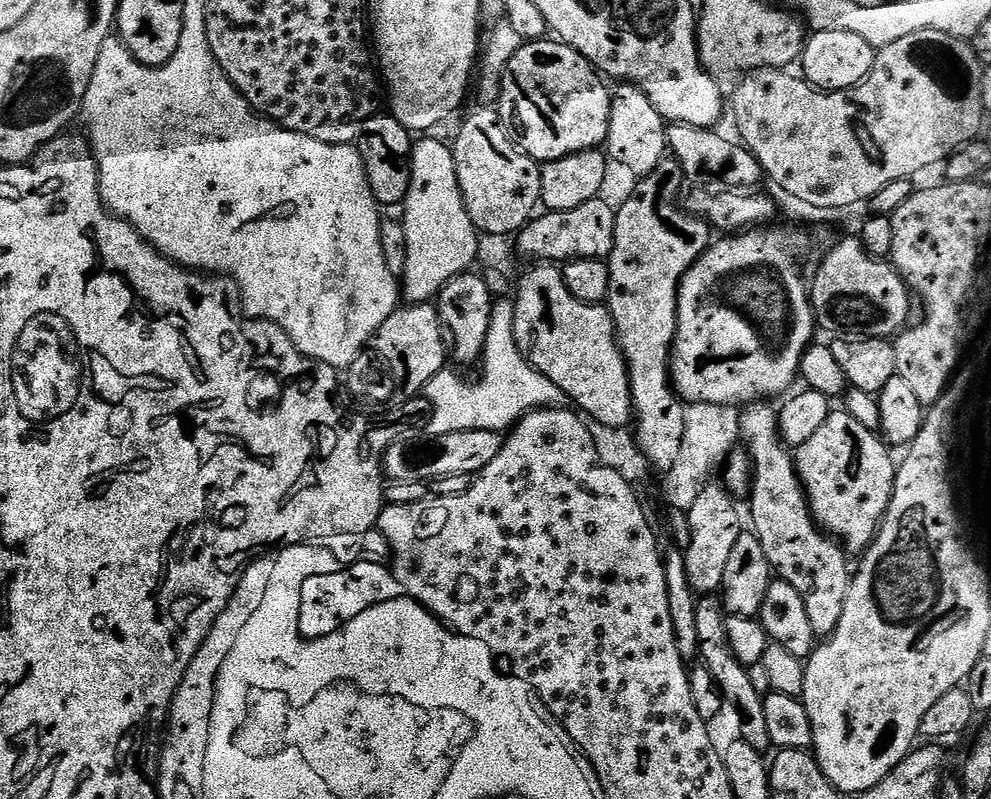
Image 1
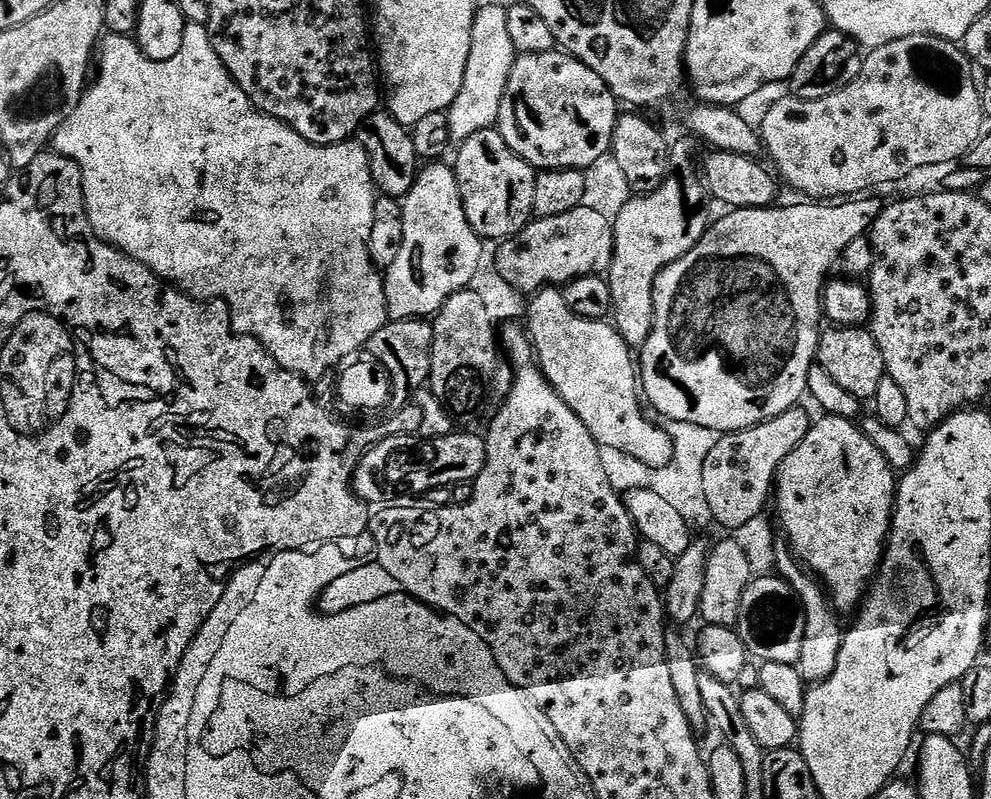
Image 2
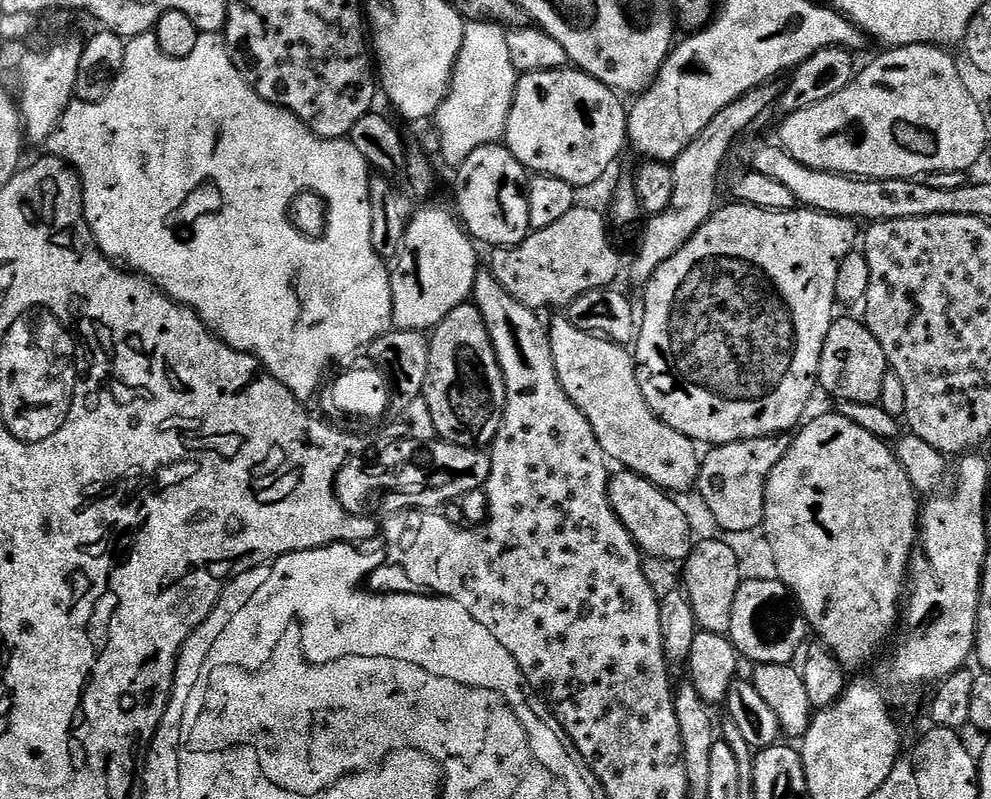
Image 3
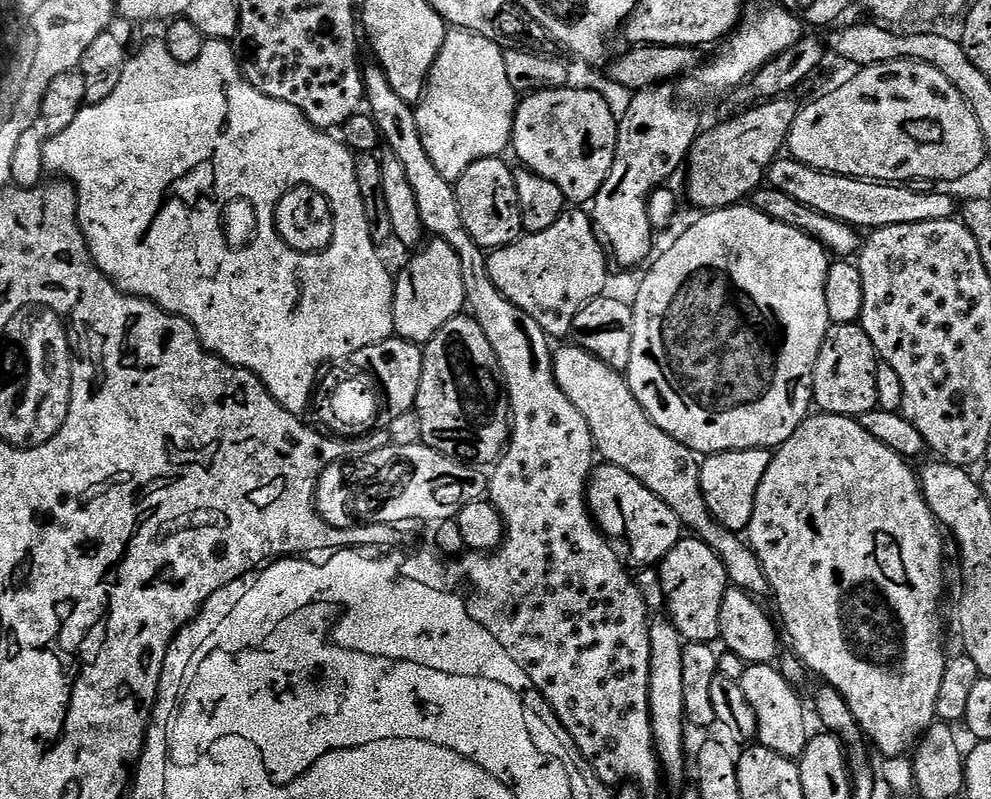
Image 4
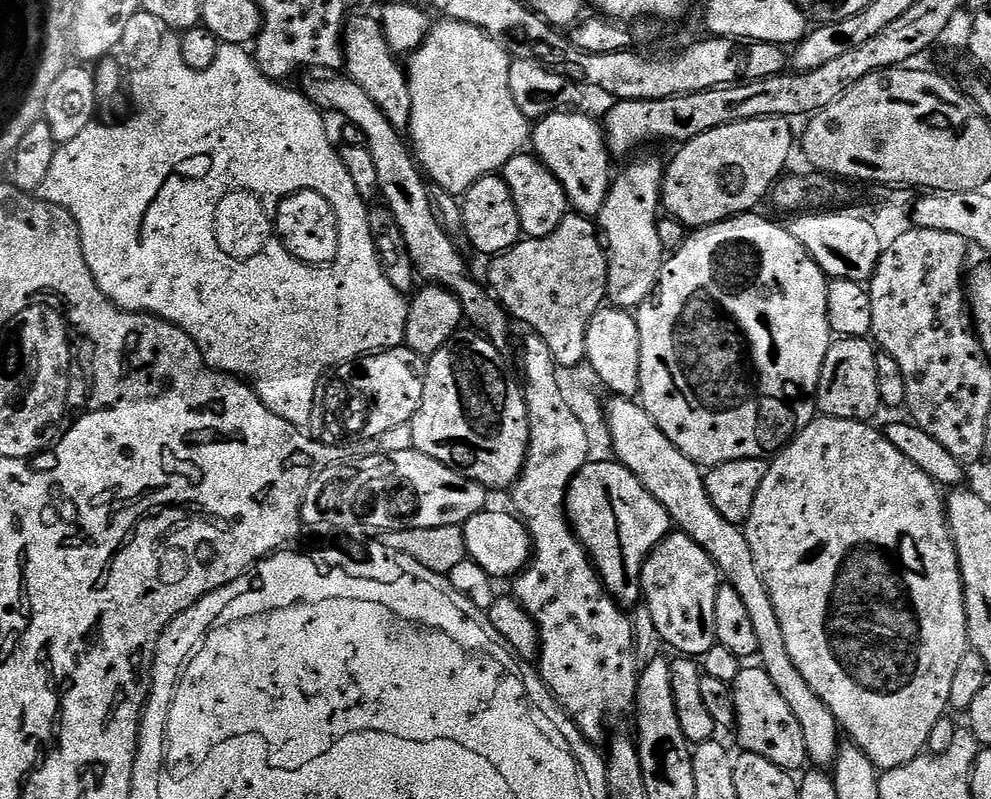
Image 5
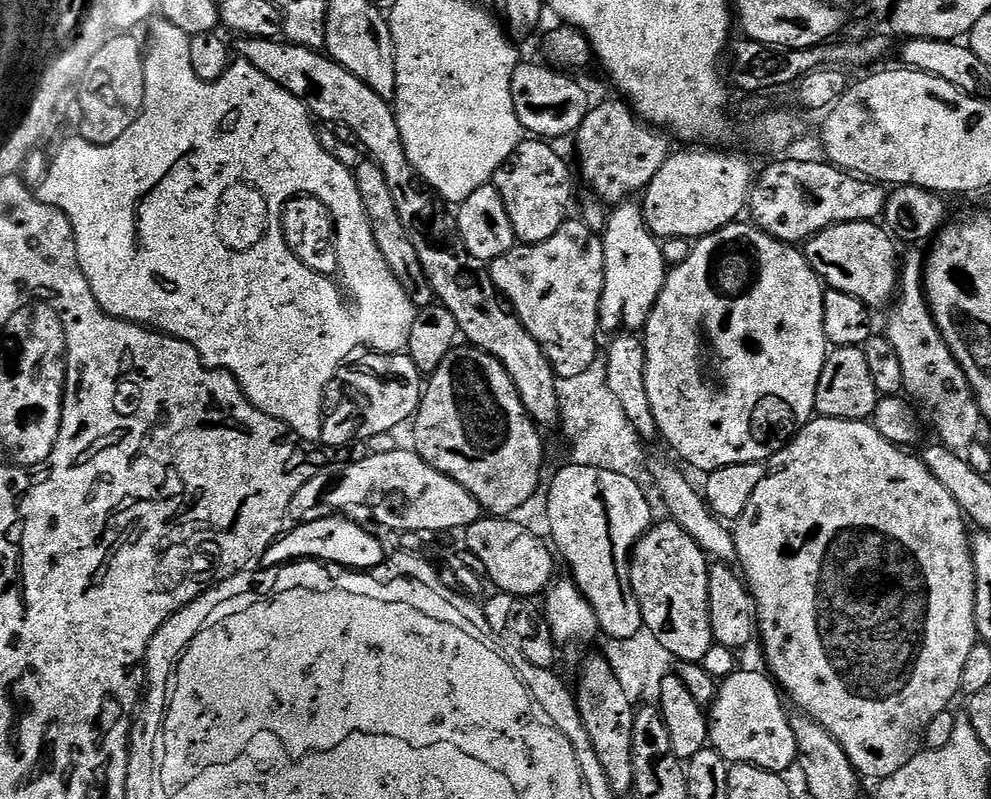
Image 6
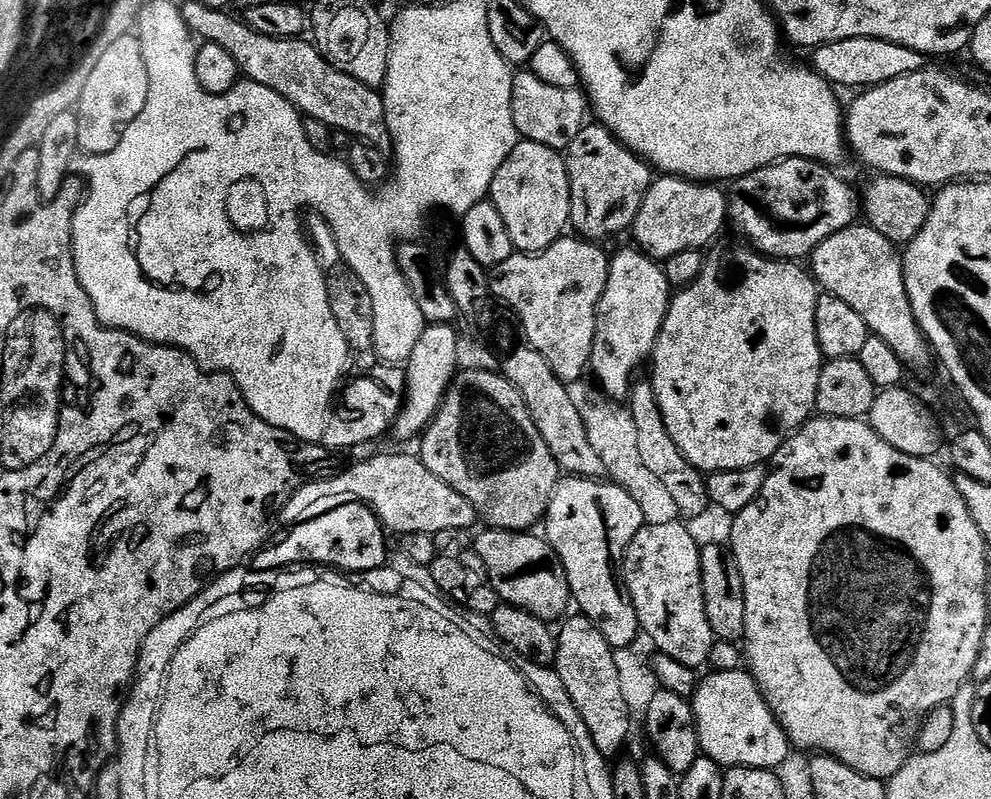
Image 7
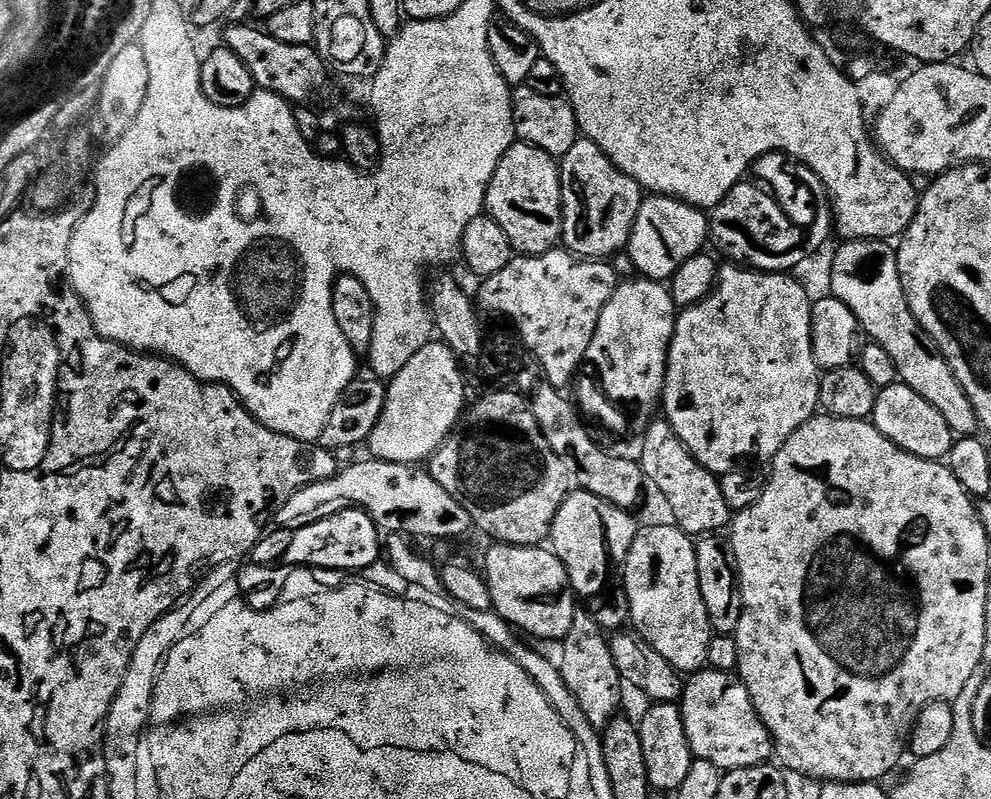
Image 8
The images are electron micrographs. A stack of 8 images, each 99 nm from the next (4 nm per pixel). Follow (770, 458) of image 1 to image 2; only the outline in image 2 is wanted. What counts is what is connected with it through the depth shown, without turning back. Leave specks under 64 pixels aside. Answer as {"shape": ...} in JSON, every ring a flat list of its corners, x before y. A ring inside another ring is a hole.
{"shape":[[787,543,775,545,774,568,780,579,796,591,806,618,806,631,802,637,802,654,798,665,802,678,808,686,821,684,823,680,830,678,830,674,834,674,834,666,838,666,838,650,842,650,846,631,845,625,840,625,841,613,836,611,832,597,828,595,823,583,793,556]]}

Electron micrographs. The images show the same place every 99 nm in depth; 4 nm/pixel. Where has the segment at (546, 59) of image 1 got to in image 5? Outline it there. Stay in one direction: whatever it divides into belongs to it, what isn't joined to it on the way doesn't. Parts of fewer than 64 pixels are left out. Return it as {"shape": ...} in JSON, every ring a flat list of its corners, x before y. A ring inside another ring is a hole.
{"shape":[[565,110,544,116,533,127,530,142,535,155,559,180,567,194,569,207,581,216,597,217,605,205,606,194,611,184,612,162,603,127,586,114,577,110]]}

